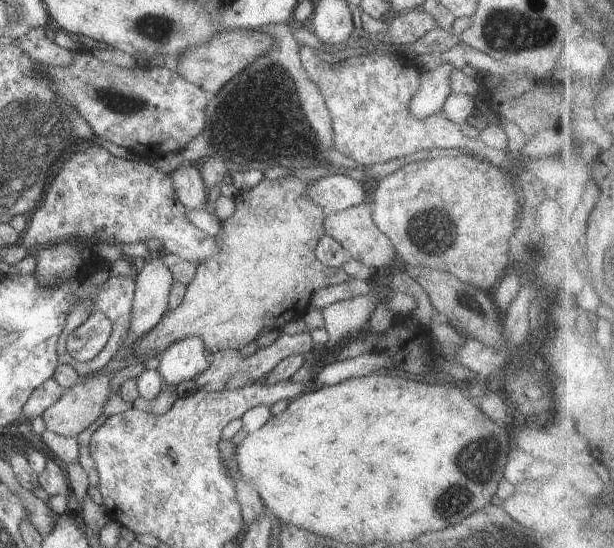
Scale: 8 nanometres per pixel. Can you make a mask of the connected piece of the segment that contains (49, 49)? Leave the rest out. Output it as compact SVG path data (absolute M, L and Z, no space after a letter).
M35 27L27 31L16 46L29 55L29 59L38 63L47 63L47 65L57 65L58 67L69 67L75 57L74 51L59 47L54 41L46 37L43 27Z

